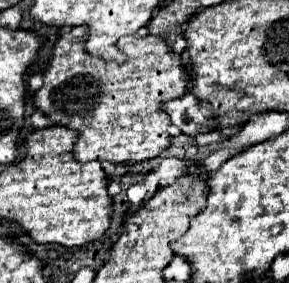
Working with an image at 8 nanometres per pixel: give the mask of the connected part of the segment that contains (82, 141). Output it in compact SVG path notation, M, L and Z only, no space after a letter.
M78 26L60 36L60 42L54 46L54 58L42 74L44 86L34 94L34 106L40 108L54 124L62 124L80 132L80 138L74 146L74 158L78 162L108 160L108 162L122 164L122 162L142 162L142 160L156 158L162 150L170 146L168 126L172 126L172 122L170 116L162 110L162 104L174 98L182 98L188 92L190 74L186 74L182 58L172 52L172 48L166 44L162 36L148 34L148 36L140 36L138 58L128 58L124 64L104 62L102 58L96 58L86 52L84 48L86 34L88 28Z

